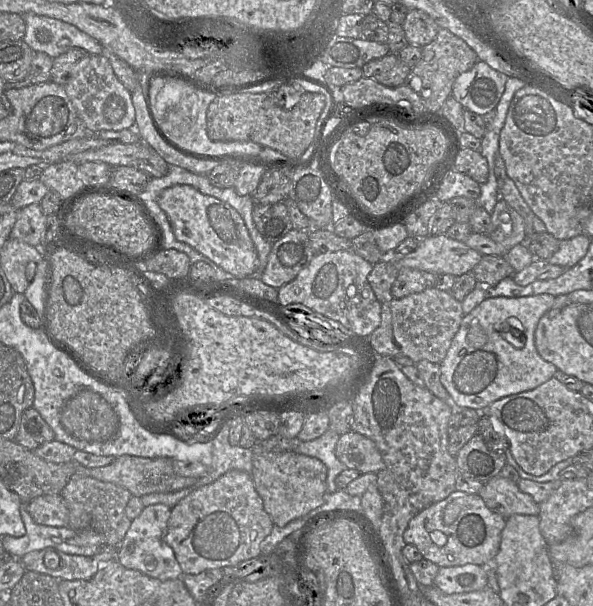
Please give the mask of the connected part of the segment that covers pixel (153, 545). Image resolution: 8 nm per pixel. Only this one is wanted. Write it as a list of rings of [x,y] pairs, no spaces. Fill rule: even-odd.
[[[164,504],[144,507],[141,514],[131,521],[131,525],[117,547],[117,560],[127,569],[140,571],[161,581],[182,578],[182,569],[173,549],[166,543],[168,520],[171,508]]]

